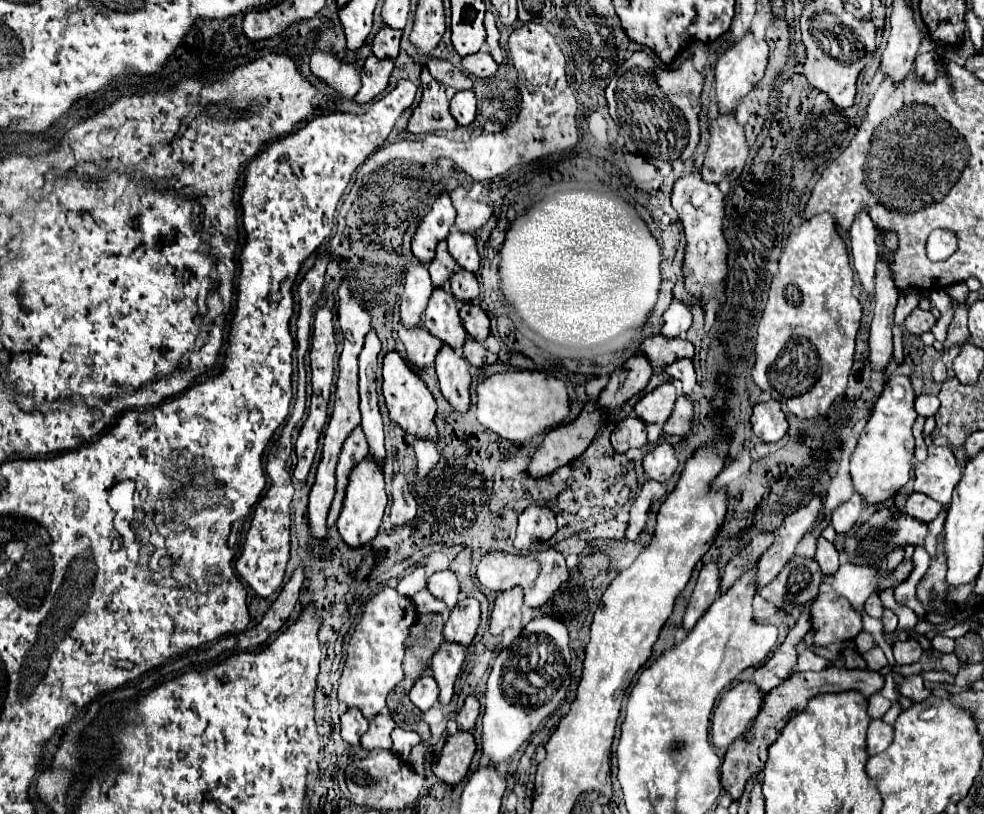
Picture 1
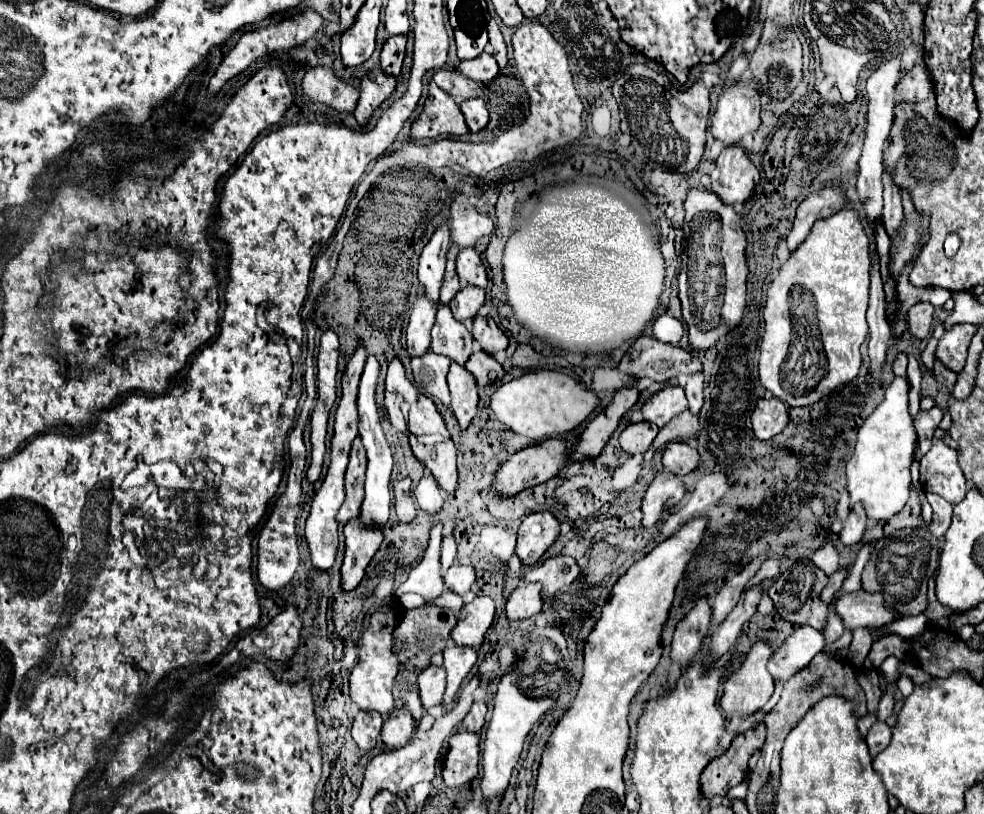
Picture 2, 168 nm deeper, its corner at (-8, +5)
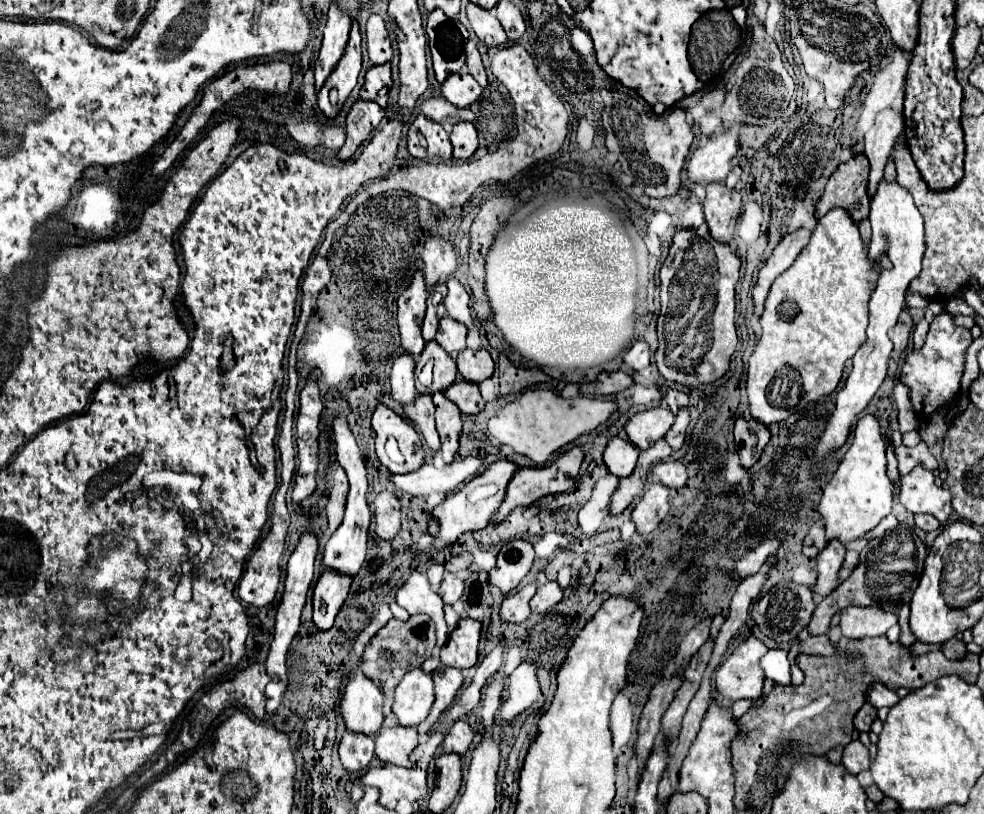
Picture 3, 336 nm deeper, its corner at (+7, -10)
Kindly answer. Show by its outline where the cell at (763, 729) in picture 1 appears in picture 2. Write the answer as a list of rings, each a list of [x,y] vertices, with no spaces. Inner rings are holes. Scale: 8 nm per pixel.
[[[758,723],[756,727],[738,733],[732,739],[732,745],[726,753],[722,753],[718,759],[710,761],[708,767],[702,771],[700,783],[704,789],[704,797],[724,797],[728,789],[740,785],[748,773],[748,761],[754,755],[754,751],[764,747],[766,737],[766,725]]]

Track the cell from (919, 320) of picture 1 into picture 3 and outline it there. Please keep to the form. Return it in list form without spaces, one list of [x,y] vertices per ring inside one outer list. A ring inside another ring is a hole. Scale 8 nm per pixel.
[[[903,310],[901,316],[899,316],[899,322],[895,324],[895,328],[889,330],[889,338],[891,338],[897,354],[905,352],[905,348],[909,346],[909,336],[911,336],[911,332],[913,332],[913,320],[911,320],[909,312]]]

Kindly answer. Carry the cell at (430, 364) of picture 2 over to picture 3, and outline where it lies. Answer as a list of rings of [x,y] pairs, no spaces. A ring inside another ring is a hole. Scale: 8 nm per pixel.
[[[417,396],[413,406],[405,406],[405,418],[415,424],[421,432],[425,444],[431,452],[439,450],[439,436],[435,430],[435,416],[433,416],[433,400],[431,396]]]

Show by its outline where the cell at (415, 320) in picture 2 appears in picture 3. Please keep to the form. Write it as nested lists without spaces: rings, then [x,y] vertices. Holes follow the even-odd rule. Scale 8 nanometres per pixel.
[[[401,354],[391,368],[391,396],[401,406],[409,406],[417,398],[417,390],[413,384],[415,360],[409,354]]]

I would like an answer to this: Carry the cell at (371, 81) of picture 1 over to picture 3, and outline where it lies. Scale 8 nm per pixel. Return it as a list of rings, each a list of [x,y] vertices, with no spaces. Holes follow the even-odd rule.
[[[357,100],[351,106],[351,112],[347,116],[347,142],[343,144],[343,148],[339,150],[339,160],[349,160],[355,150],[371,136],[371,132],[379,126],[379,122],[383,120],[385,112],[379,104],[373,102],[365,102],[365,100]]]

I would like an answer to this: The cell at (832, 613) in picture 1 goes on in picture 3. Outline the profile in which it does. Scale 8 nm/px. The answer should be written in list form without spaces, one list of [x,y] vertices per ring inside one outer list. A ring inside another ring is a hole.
[[[849,606],[841,612],[841,630],[847,638],[865,638],[865,636],[881,636],[891,626],[897,624],[897,614],[887,612],[879,606],[863,608],[863,606]]]

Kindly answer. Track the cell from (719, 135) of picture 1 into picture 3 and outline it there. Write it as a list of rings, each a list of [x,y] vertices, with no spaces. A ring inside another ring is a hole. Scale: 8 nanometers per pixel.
[[[709,184],[703,206],[705,206],[705,222],[709,226],[709,234],[713,236],[713,240],[723,242],[723,244],[731,244],[735,222],[741,212],[741,194],[725,188],[725,184]]]

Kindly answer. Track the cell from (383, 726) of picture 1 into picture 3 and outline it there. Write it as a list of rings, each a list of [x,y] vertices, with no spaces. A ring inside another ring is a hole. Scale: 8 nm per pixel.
[[[381,728],[375,738],[375,754],[385,764],[408,768],[411,766],[409,755],[417,744],[415,728]]]

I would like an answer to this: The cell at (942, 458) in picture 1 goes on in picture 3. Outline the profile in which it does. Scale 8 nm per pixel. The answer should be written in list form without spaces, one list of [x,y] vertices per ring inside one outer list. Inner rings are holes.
[[[917,466],[901,478],[901,504],[913,514],[933,514],[941,524],[949,522],[951,516],[951,494],[935,484],[933,472]]]

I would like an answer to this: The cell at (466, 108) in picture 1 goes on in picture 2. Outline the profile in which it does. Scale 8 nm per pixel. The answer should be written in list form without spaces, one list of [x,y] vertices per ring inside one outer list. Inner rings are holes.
[[[474,97],[474,99],[468,99],[464,103],[460,103],[460,109],[466,117],[466,125],[472,133],[480,131],[486,127],[488,123],[488,109],[486,109],[486,103],[482,97]]]

